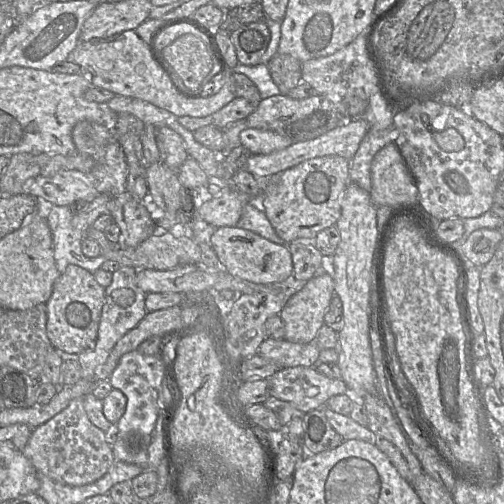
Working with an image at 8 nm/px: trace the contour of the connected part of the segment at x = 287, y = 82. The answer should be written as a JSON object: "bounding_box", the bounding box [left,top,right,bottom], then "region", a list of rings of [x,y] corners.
{"bounding_box":[267,52,302,95],"region":[[[277,52],[267,65],[271,77],[282,95],[288,95],[302,81],[302,64],[291,55]]]}

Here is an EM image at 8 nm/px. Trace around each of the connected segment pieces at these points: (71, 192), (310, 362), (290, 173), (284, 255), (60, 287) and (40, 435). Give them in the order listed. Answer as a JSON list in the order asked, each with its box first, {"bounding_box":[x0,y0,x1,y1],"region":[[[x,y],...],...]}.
[{"bounding_box":[23,170,99,206],"region":[[[63,170],[51,177],[38,175],[23,184],[23,193],[42,197],[53,205],[70,206],[77,200],[91,203],[99,192],[90,173]]]},{"bounding_box":[259,338,321,369],"region":[[[266,338],[259,347],[260,356],[271,360],[281,369],[296,366],[312,367],[317,361],[321,350],[315,341],[294,343],[286,339]]]},{"bounding_box":[259,156,350,244],"region":[[[341,156],[313,158],[284,171],[280,175],[261,181],[263,182],[259,204],[277,235],[289,244],[294,241],[313,242],[320,231],[336,225],[341,216],[342,194],[350,183],[350,161]]]},{"bounding_box":[211,226,293,284],"region":[[[237,226],[219,227],[211,237],[211,244],[223,269],[239,279],[256,284],[272,284],[293,276],[292,255],[289,249],[250,230]]]},{"bounding_box":[46,265,105,354],"region":[[[68,265],[53,285],[51,297],[46,302],[47,324],[46,333],[55,349],[77,354],[93,349],[101,320],[102,308],[105,302],[105,288],[96,281],[94,274],[78,265]]]},{"bounding_box":[22,397,115,486],"region":[[[84,397],[73,399],[64,410],[33,429],[22,452],[39,474],[69,486],[97,481],[115,462],[110,437],[90,422],[84,409]]]}]

